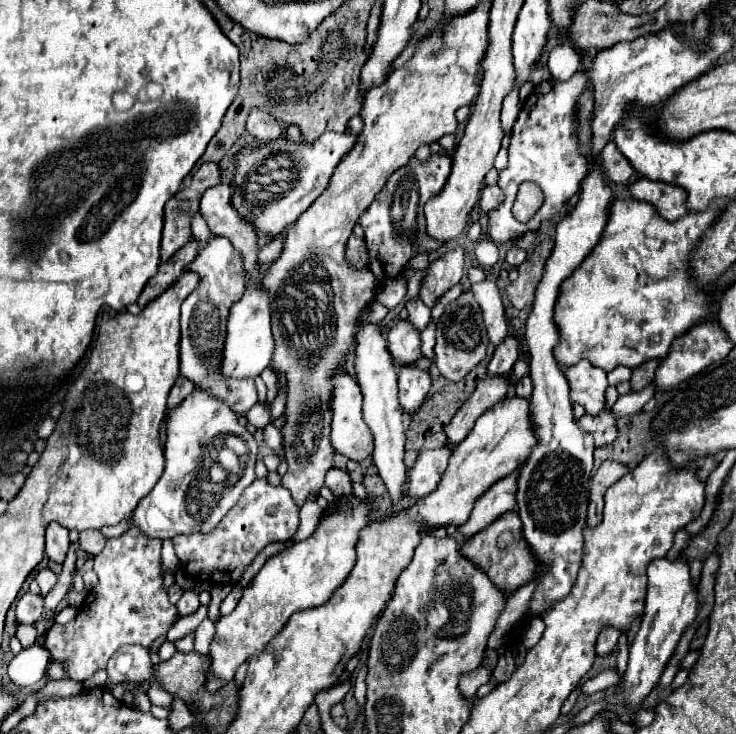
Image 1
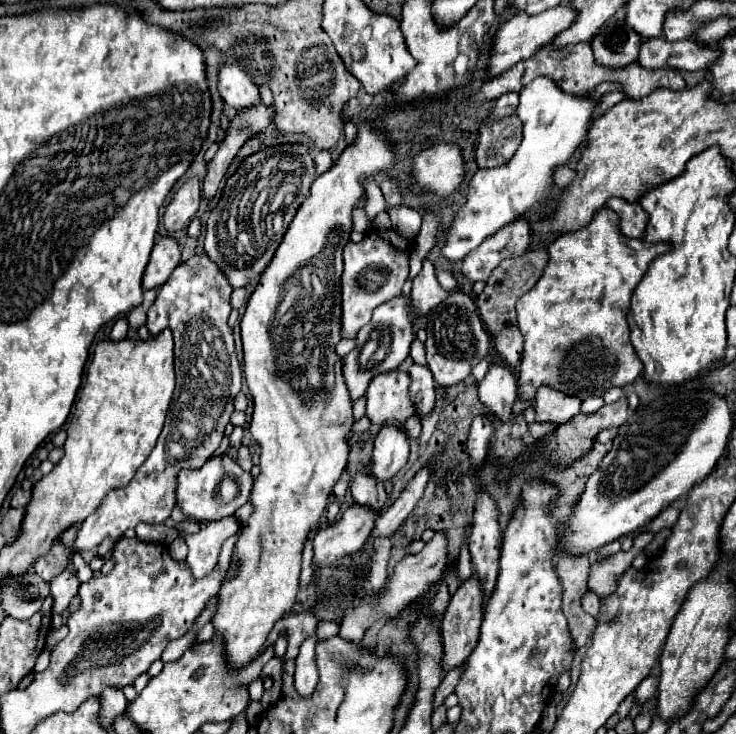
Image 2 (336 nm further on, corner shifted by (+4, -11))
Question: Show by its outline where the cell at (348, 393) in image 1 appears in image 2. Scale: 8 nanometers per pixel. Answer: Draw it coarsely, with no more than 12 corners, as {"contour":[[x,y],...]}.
{"contour":[[366,471],[352,479],[358,505],[382,511],[388,495]]}

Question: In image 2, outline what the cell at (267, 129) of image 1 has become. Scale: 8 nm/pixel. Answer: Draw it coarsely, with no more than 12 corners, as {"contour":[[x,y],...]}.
{"contour":[[220,65],[218,91],[234,109],[260,101],[258,87],[238,65]]}

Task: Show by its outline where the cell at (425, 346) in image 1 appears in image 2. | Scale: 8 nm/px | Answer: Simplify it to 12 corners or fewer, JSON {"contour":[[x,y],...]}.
{"contour":[[406,419],[404,431],[408,439],[418,439],[422,421]]}

